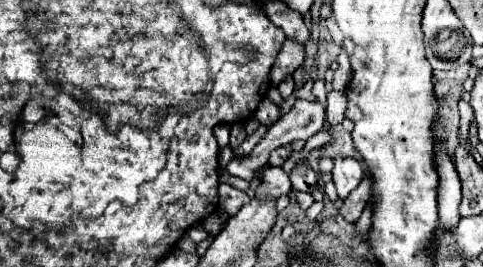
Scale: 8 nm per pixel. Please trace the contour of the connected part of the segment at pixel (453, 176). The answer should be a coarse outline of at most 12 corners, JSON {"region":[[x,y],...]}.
{"region":[[444,143],[438,147],[440,227],[456,227],[460,179]]}

